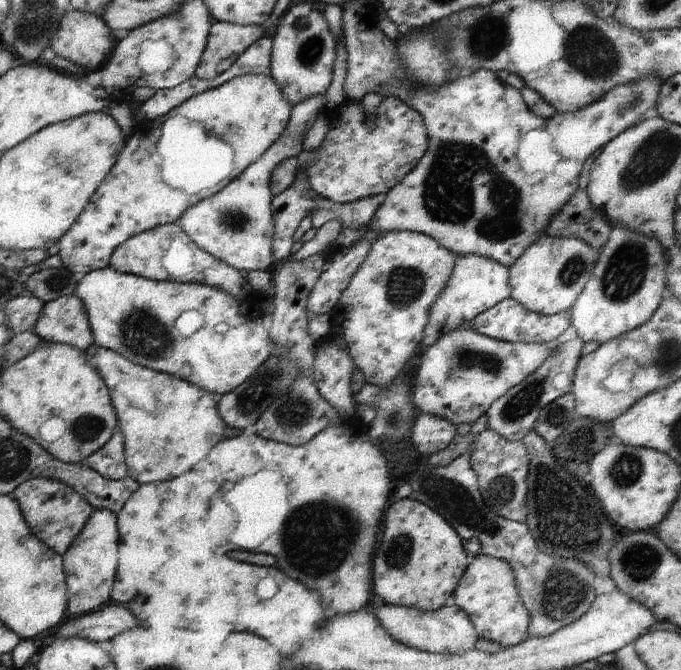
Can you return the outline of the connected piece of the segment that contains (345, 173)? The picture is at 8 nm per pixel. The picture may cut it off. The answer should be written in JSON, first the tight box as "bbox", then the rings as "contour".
{"bbox":[296,97,428,204],"contour":[[[383,97],[374,112],[374,128],[370,131],[365,130],[361,102],[347,101],[327,111],[327,115],[330,128],[323,142],[317,149],[302,151],[296,157],[318,197],[346,204],[387,194],[426,154],[428,132],[422,115],[396,97]]]}

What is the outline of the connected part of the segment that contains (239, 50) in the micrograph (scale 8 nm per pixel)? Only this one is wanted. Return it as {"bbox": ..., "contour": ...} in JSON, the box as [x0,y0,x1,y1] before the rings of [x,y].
{"bbox":[194,21,263,80],"contour":[[[216,21],[210,28],[203,58],[194,77],[210,80],[226,72],[226,69],[263,34],[263,26]]]}

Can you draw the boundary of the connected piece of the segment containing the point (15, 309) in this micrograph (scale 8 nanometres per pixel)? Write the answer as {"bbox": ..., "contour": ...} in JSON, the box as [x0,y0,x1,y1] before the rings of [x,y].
{"bbox":[2,295,43,335],"contour":[[[31,295],[12,298],[6,306],[2,307],[8,320],[7,328],[16,335],[20,332],[34,331],[34,324],[38,320],[38,314],[42,312],[43,304],[40,299]]]}

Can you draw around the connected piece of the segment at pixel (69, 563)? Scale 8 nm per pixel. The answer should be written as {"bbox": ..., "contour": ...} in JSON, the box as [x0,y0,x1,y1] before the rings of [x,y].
{"bbox":[64,508,119,616],"contour":[[[96,508],[86,520],[70,548],[64,552],[64,572],[66,577],[66,612],[67,615],[82,616],[100,608],[110,601],[110,590],[116,580],[118,568],[119,532],[117,516],[106,508]]]}

